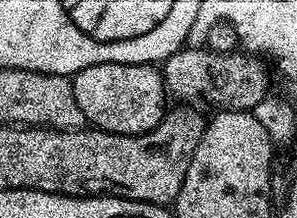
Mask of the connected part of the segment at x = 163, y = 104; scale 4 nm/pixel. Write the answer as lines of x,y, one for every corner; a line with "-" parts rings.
105,62
85,66
71,80
73,98
81,106
84,121
92,129
122,136
144,136
165,119
169,93
162,71
154,64
122,64

